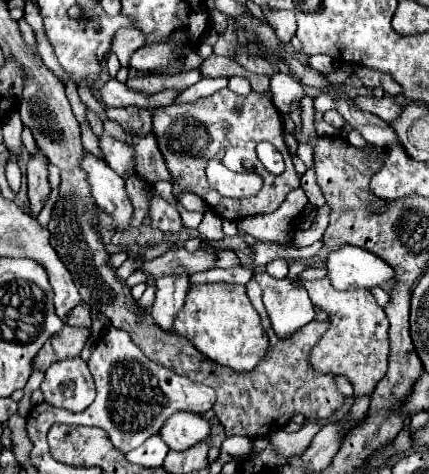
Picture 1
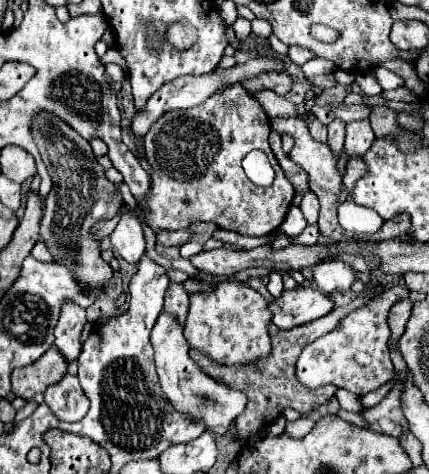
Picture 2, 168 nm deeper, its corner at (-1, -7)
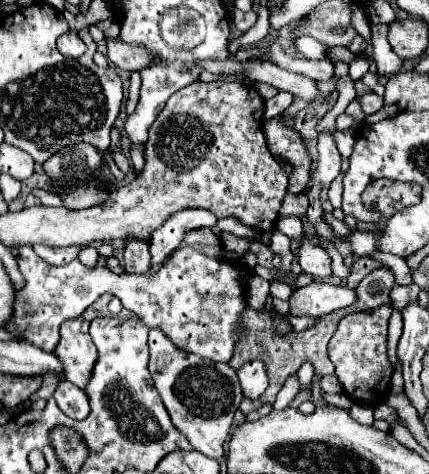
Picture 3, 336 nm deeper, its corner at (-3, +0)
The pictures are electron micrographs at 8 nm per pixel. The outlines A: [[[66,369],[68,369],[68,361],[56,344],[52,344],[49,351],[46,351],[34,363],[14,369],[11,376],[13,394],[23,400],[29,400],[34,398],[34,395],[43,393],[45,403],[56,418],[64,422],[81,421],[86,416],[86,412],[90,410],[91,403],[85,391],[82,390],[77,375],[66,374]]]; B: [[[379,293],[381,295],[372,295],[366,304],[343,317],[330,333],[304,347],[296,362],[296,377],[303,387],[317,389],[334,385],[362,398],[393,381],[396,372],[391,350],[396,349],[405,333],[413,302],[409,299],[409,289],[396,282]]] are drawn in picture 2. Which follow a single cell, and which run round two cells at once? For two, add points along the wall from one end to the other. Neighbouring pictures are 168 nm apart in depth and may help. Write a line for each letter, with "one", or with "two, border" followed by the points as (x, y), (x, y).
A: two, border (67, 374), (54, 384), (51, 384), (43, 394)
B: two, border (408, 298), (399, 298), (388, 311), (387, 321), (390, 334), (387, 343), (392, 348)

